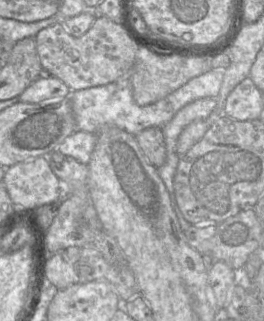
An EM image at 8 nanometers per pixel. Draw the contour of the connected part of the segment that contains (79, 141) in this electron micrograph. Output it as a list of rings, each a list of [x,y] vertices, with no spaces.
[[[214,68],[194,77],[165,98],[146,106],[138,105],[133,98],[131,71],[112,83],[71,91],[69,98],[77,130],[68,136],[57,147],[56,151],[87,165],[97,142],[97,134],[103,127],[117,127],[133,136],[149,127],[162,128],[187,104],[201,98],[217,98],[223,81],[224,70],[224,68]]]

